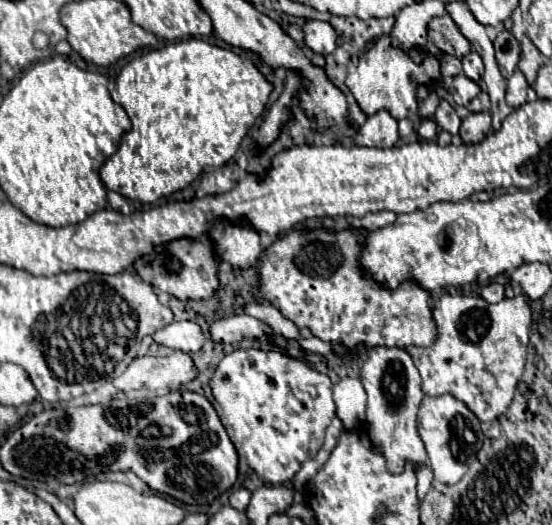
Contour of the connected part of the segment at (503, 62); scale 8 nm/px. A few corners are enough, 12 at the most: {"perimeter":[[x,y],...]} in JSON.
{"perimeter":[[513,33],[497,35],[495,57],[501,73],[517,69],[521,47]]}

